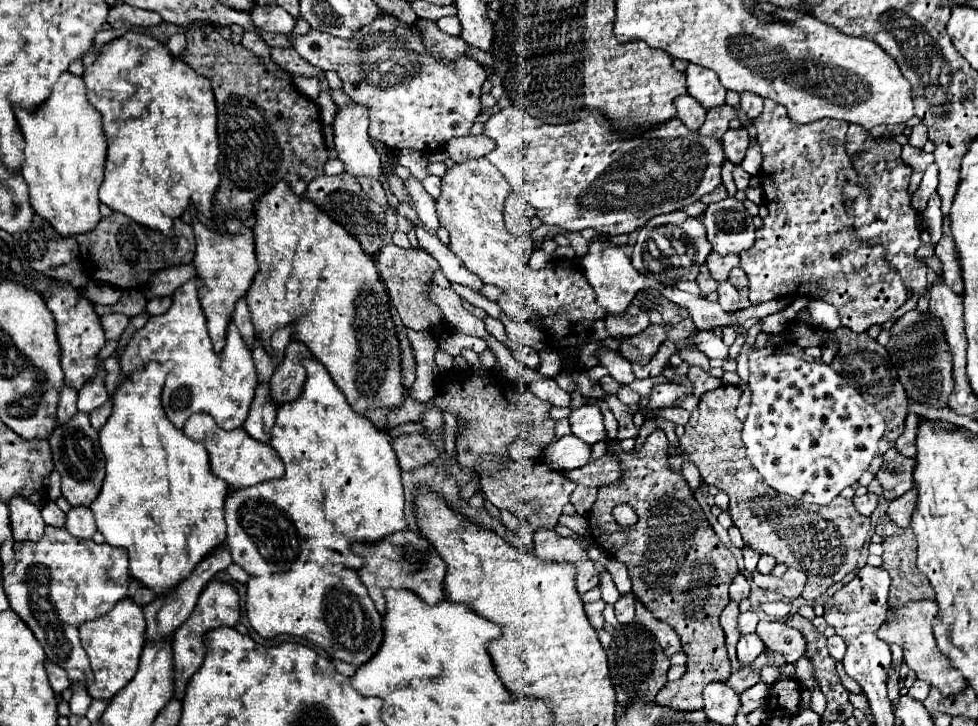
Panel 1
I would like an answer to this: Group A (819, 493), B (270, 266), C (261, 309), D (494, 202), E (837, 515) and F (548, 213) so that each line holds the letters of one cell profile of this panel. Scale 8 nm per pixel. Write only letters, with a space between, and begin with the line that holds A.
A
B C
D
E
F

